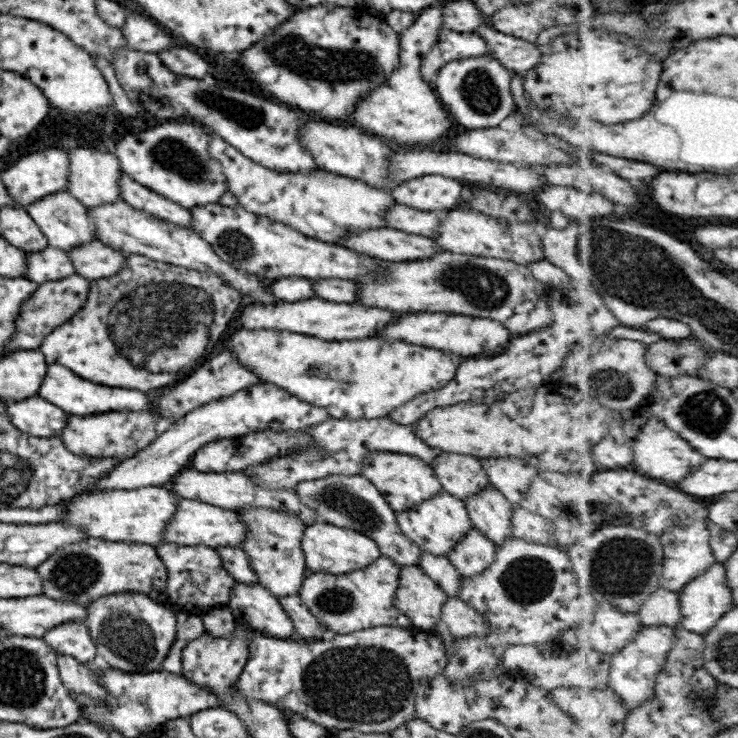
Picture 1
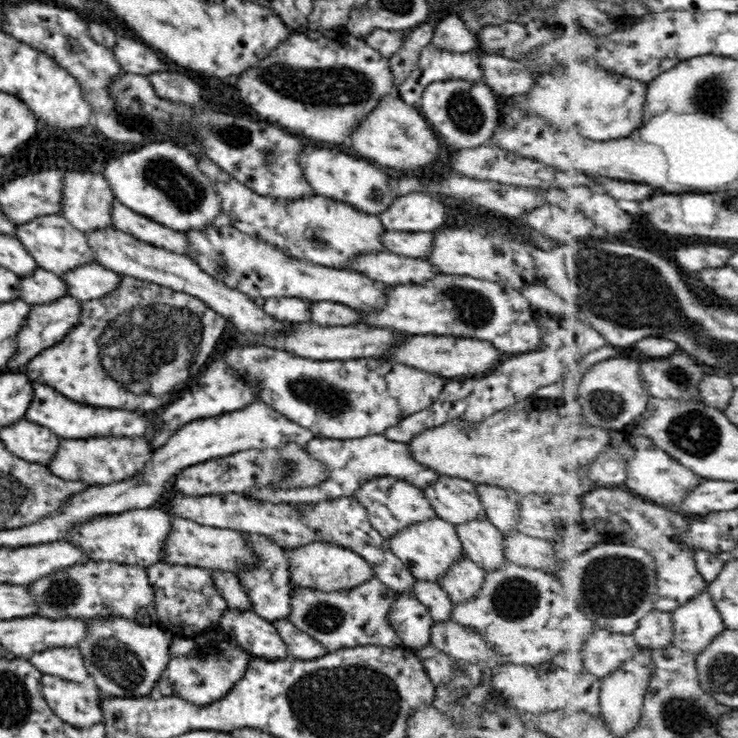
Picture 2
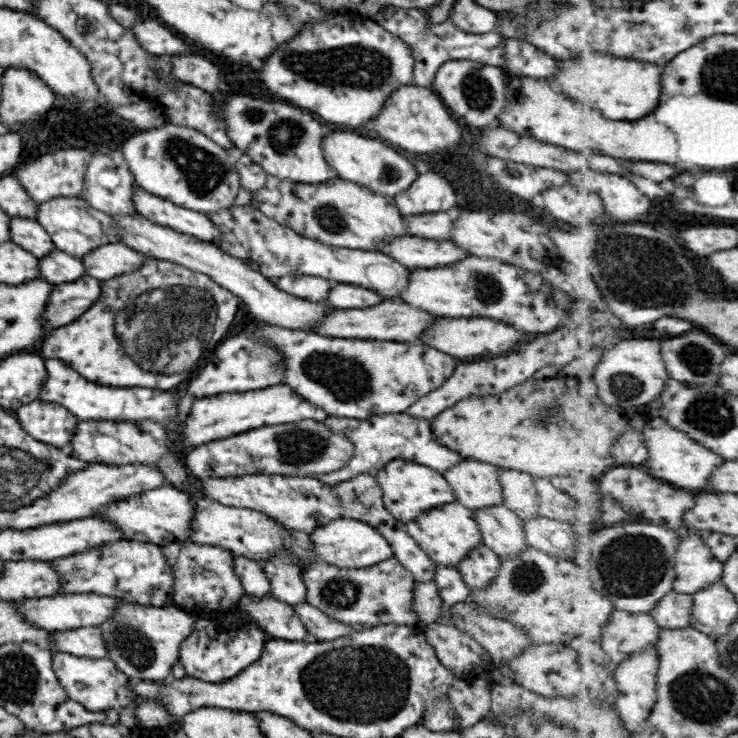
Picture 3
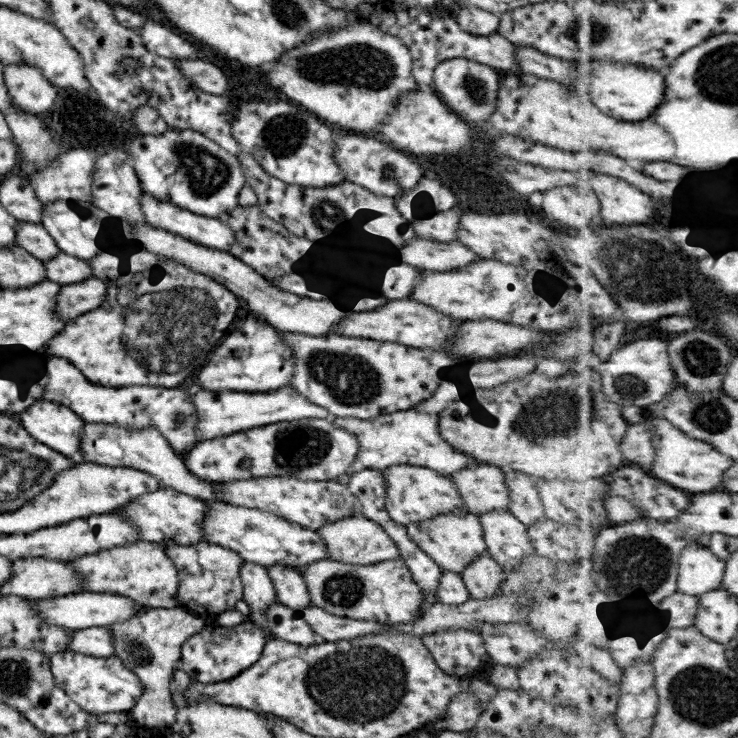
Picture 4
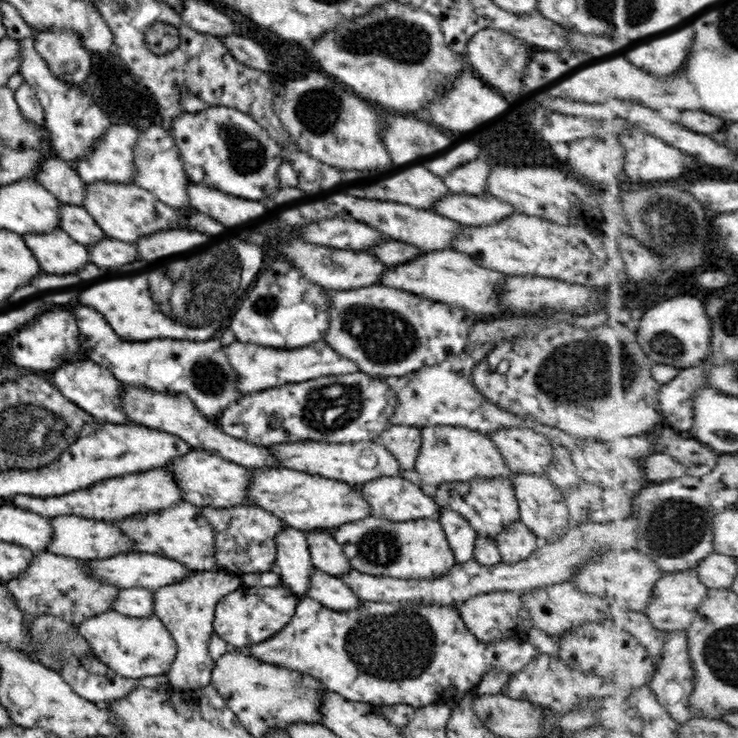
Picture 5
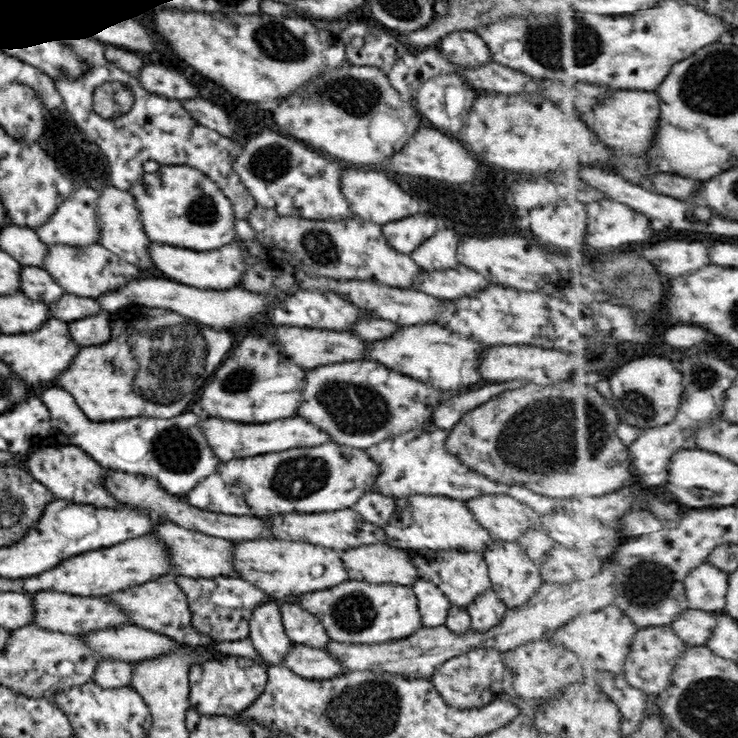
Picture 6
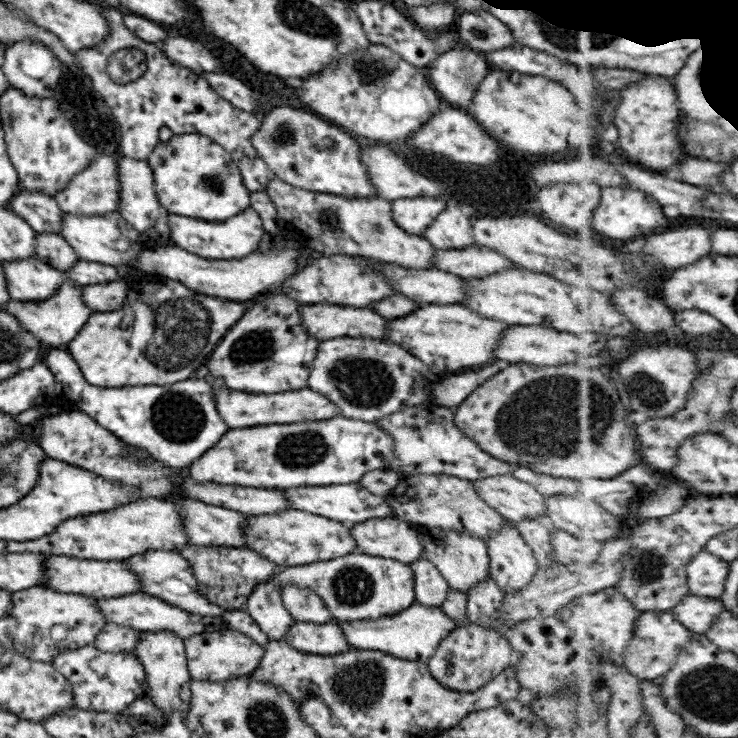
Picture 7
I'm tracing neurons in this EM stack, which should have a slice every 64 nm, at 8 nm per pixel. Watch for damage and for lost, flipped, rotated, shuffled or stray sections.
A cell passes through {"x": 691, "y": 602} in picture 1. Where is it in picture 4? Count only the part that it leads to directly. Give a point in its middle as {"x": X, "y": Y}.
{"x": 720, "y": 617}

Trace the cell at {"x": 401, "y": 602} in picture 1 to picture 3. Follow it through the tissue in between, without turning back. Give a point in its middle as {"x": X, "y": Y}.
{"x": 426, "y": 600}

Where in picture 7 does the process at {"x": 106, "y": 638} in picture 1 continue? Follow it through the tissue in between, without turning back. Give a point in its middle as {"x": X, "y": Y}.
{"x": 161, "y": 655}

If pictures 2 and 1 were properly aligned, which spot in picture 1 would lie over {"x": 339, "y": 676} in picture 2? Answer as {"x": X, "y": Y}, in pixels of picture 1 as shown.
{"x": 352, "y": 656}

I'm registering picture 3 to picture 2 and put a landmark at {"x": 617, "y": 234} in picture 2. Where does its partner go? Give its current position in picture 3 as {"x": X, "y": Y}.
{"x": 631, "y": 214}

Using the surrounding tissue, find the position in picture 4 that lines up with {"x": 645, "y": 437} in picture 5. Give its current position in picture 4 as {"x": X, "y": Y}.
{"x": 613, "y": 478}

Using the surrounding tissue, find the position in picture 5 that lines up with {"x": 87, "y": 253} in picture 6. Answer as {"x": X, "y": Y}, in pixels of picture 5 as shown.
{"x": 134, "y": 197}

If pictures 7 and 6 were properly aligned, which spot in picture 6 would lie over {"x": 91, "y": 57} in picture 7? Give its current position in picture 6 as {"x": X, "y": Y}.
{"x": 76, "y": 93}

